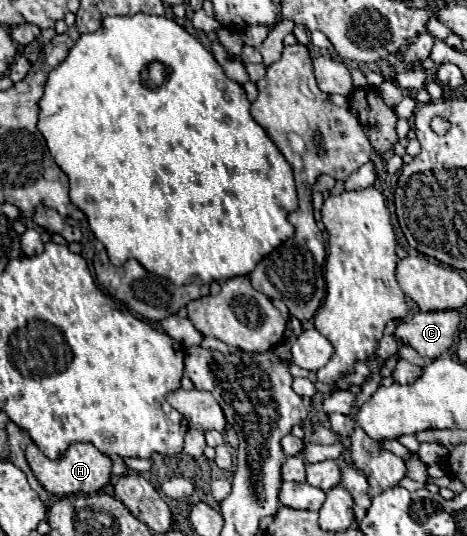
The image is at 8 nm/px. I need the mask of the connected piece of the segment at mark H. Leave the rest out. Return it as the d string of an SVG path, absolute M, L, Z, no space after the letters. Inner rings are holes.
M34 443L28 445L26 449L26 459L28 465L34 473L34 477L38 479L38 483L52 495L70 495L70 493L94 493L98 489L102 489L108 481L110 481L110 467L112 461L110 457L106 457L104 453L100 453L92 443L74 443L66 449L66 453L52 461L48 459Z

